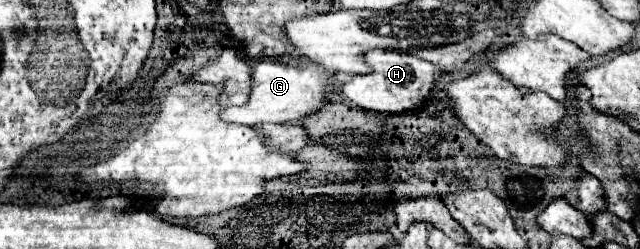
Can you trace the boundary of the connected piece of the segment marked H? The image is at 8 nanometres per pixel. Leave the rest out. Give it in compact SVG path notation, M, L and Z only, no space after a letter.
M391 49L369 51L365 59L375 71L369 75L351 77L347 83L343 83L341 95L347 97L353 105L359 105L369 111L379 111L379 113L407 113L407 111L419 109L431 97L433 85L441 79L443 73L447 73L439 65L433 65L409 53L391 51Z

